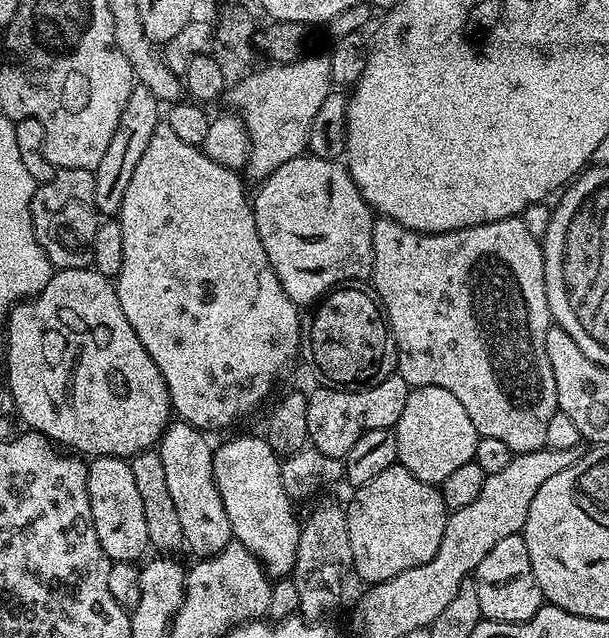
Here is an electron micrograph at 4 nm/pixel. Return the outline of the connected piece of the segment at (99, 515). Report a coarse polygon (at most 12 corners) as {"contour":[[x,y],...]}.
{"contour":[[116,455],[89,460],[92,521],[116,563],[151,542],[136,477]]}

